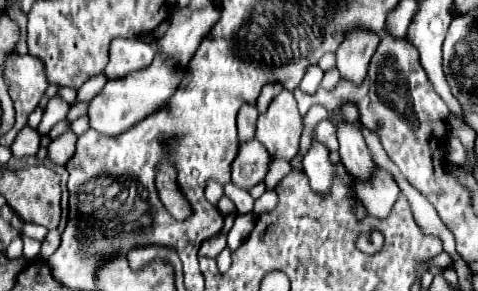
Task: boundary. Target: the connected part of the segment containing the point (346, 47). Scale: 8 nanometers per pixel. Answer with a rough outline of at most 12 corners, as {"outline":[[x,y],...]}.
{"outline":[[355,25],[337,47],[339,73],[367,75],[377,33]]}

